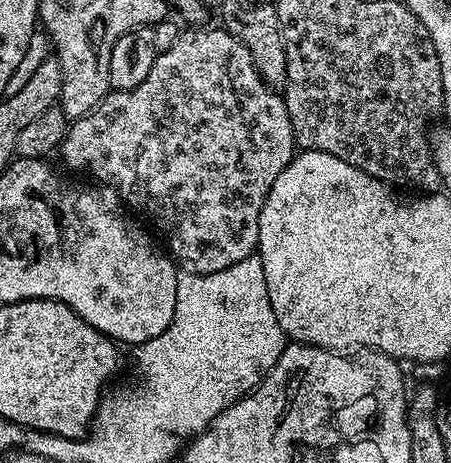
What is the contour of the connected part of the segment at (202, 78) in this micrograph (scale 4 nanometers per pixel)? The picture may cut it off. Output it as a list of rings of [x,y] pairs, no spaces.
[[[187,27],[187,32],[180,33],[167,48],[163,47],[159,51],[158,57],[152,62],[152,71],[148,78],[144,78],[144,82],[140,82],[140,86],[136,86],[131,92],[111,91],[110,95],[103,98],[89,114],[73,121],[67,127],[66,137],[60,145],[60,157],[62,156],[68,167],[75,168],[78,172],[91,172],[98,179],[95,181],[99,185],[113,188],[135,213],[143,212],[162,231],[167,244],[165,247],[179,265],[186,264],[182,266],[191,272],[212,274],[228,270],[228,266],[236,266],[236,262],[244,262],[244,258],[255,255],[260,230],[260,210],[272,190],[272,182],[280,178],[284,166],[288,166],[288,162],[294,159],[296,145],[286,101],[260,78],[252,62],[252,54],[248,54],[246,47],[233,34],[226,31],[225,27],[206,27]]]

